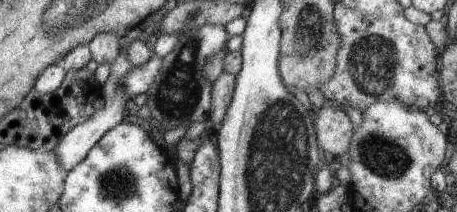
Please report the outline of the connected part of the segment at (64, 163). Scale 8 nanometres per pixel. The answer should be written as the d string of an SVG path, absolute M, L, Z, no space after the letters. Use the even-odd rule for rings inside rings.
M133 31L127 35L119 38L120 45L119 55L115 61L110 65L110 74L106 82L101 86L102 97L105 99L105 105L101 110L94 111L86 120L77 124L71 131L68 131L60 142L51 150L55 156L59 169L65 172L71 171L86 155L89 148L107 131L121 122L125 116L124 105L129 99L123 94L123 88L120 86L120 81L123 76L128 73L132 65L124 58L124 48L129 41L133 41Z

